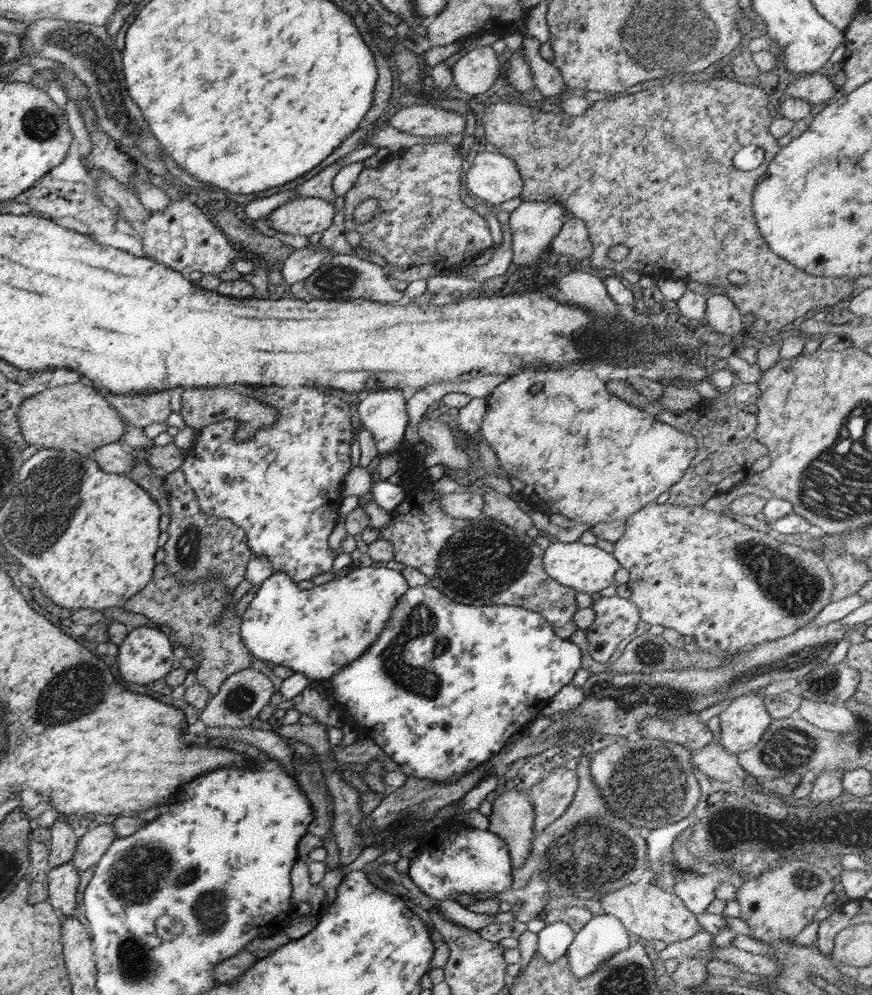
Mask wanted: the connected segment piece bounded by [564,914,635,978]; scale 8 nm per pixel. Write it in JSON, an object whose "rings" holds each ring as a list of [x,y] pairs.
{"rings":[[[608,914],[595,916],[575,934],[572,944],[564,952],[568,970],[576,978],[592,976],[600,964],[629,948],[633,941],[618,918]]]}

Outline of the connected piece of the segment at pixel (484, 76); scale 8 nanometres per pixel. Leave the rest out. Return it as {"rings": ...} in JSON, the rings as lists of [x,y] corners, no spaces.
{"rings":[[[482,44],[469,49],[450,72],[454,86],[476,98],[477,94],[485,93],[496,84],[502,65],[490,44]]]}

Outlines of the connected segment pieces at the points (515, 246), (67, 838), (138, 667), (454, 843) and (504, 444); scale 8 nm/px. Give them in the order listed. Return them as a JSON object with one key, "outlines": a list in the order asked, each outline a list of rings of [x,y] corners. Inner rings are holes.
{"outlines":[[[[556,200],[524,201],[510,214],[512,228],[512,262],[516,266],[532,266],[538,262],[540,254],[550,248],[550,242],[558,236],[560,228],[566,221],[566,210]]],[[[66,818],[58,819],[51,827],[49,846],[49,868],[54,869],[73,861],[78,838]]],[[[142,626],[130,629],[126,639],[119,647],[116,659],[112,662],[112,668],[116,666],[116,670],[128,684],[144,686],[144,684],[150,684],[150,682],[153,683],[168,676],[173,670],[172,665],[175,660],[171,638],[168,638],[158,628]]],[[[457,824],[444,825],[427,832],[419,841],[418,856],[411,861],[410,876],[416,888],[432,898],[450,898],[469,894],[473,896],[500,896],[511,889],[513,882],[512,862],[506,844],[489,830],[478,830]]],[[[590,367],[572,370],[572,368],[564,368],[564,370],[526,370],[520,376],[514,376],[506,382],[502,382],[496,390],[492,390],[486,398],[488,402],[488,412],[480,424],[480,436],[482,440],[490,446],[496,454],[498,463],[501,468],[509,473],[511,477],[515,477],[522,481],[525,491],[521,492],[523,500],[532,507],[538,509],[546,514],[557,513],[566,518],[575,521],[577,524],[590,524],[596,523],[616,522],[616,520],[627,520],[646,507],[646,504],[655,502],[656,499],[664,492],[669,491],[674,484],[681,479],[687,477],[688,471],[691,469],[690,464],[696,456],[696,440],[693,436],[684,434],[671,425],[661,423],[660,420],[652,419],[648,412],[640,411],[635,405],[628,404],[624,400],[613,396],[606,390],[606,383],[602,382],[600,378]],[[532,384],[542,384],[542,392],[538,394],[530,394],[530,386]]]]}

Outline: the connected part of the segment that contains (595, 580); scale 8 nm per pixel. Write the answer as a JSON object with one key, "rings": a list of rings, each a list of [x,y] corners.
{"rings":[[[552,540],[546,548],[543,557],[544,571],[563,586],[571,587],[577,592],[592,595],[614,584],[614,576],[620,568],[613,554],[608,554],[595,545],[584,545],[579,540],[574,543],[564,543]]]}

